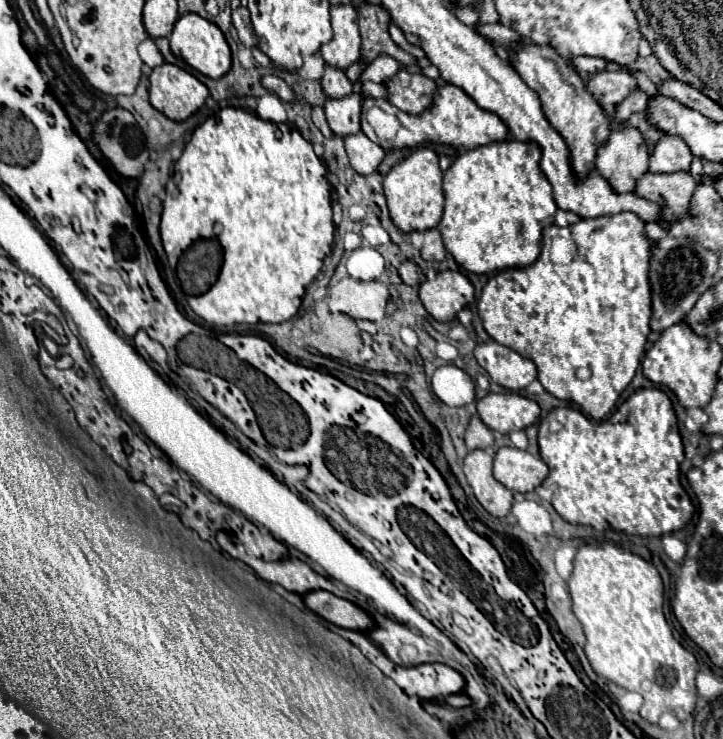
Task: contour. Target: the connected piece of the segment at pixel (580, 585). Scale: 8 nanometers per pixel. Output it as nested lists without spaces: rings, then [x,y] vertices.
[[[589,542],[579,546],[573,560],[573,574],[567,580],[567,586],[573,598],[573,612],[587,636],[585,652],[593,670],[625,690],[639,692],[645,700],[639,714],[645,720],[657,722],[663,712],[671,712],[679,720],[689,718],[697,700],[695,676],[699,666],[695,656],[673,638],[671,628],[663,616],[663,582],[657,568],[621,546]]]

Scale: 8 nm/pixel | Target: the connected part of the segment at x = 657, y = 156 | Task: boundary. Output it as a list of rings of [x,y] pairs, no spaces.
[[[663,134],[649,158],[649,170],[651,172],[679,172],[679,170],[687,172],[691,166],[691,160],[693,160],[693,154],[683,142],[683,138],[675,134]]]

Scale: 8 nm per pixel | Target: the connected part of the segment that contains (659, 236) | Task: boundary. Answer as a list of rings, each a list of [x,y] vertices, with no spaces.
[[[645,224],[645,234],[647,234],[647,238],[651,242],[659,242],[659,240],[663,240],[667,236],[667,230],[663,226],[659,226],[659,224]]]

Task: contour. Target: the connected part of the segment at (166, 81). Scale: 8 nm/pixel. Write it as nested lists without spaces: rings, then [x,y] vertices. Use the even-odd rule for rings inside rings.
[[[163,64],[151,70],[151,104],[171,120],[187,120],[197,112],[209,90],[193,74],[175,64]]]

